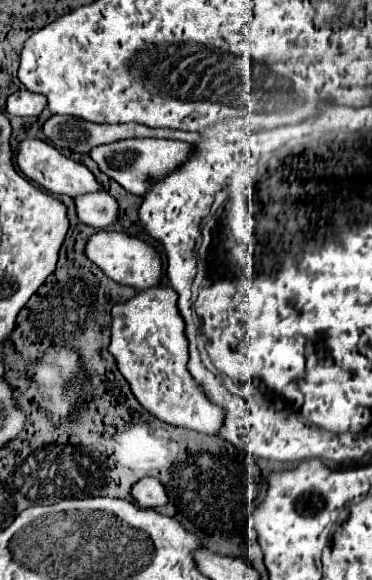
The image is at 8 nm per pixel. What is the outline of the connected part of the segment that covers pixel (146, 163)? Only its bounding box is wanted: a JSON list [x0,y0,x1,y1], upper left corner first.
[90,139,192,195]

